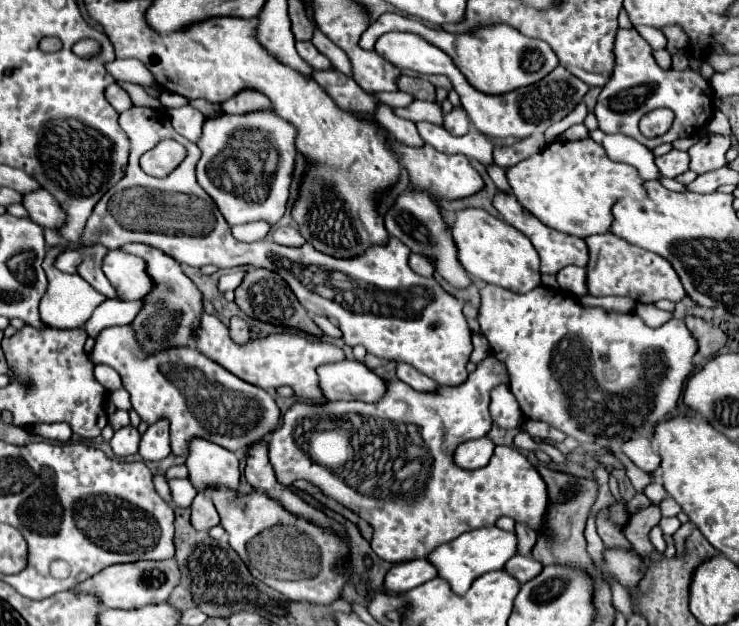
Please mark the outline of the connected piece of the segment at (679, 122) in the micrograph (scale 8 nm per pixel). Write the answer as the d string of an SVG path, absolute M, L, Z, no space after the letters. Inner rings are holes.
M635 28L631 30L619 30L615 40L615 70L611 80L605 84L597 98L595 116L599 122L599 128L607 134L625 134L635 140L639 140L643 146L653 150L659 144L673 142L677 138L693 136L697 134L713 116L713 90L709 82L697 72L701 66L701 58L691 56L691 64L687 70L663 70L657 66L653 58L653 50L649 44L637 34ZM655 108L671 108L675 112L675 120L671 130L665 136L659 138L645 138L639 132L639 120L649 110Z

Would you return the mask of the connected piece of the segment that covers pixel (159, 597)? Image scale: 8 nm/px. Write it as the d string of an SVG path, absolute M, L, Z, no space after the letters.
M169 558L163 562L131 562L107 566L105 570L87 578L87 582L81 582L73 590L95 594L107 608L139 608L155 602L165 602L177 584L179 584L179 566L175 558Z

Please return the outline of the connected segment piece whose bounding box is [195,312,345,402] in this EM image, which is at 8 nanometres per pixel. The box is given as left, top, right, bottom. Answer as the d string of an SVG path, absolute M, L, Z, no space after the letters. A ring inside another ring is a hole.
M205 312L201 314L199 326L195 328L195 336L197 336L195 348L199 348L207 358L215 360L217 364L227 368L231 374L239 376L241 380L249 384L257 384L269 392L279 386L291 386L299 398L309 402L317 402L323 396L319 394L315 366L339 362L345 358L345 354L337 346L331 346L321 340L309 342L299 334L271 334L267 338L249 340L247 346L239 346L231 342L229 328L217 316L211 316Z

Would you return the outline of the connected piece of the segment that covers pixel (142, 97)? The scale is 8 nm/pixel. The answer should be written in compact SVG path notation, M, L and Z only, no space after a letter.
M116 81L116 83L128 92L134 105L150 107L154 110L161 110L163 108L160 101L149 95L142 86L128 82Z

